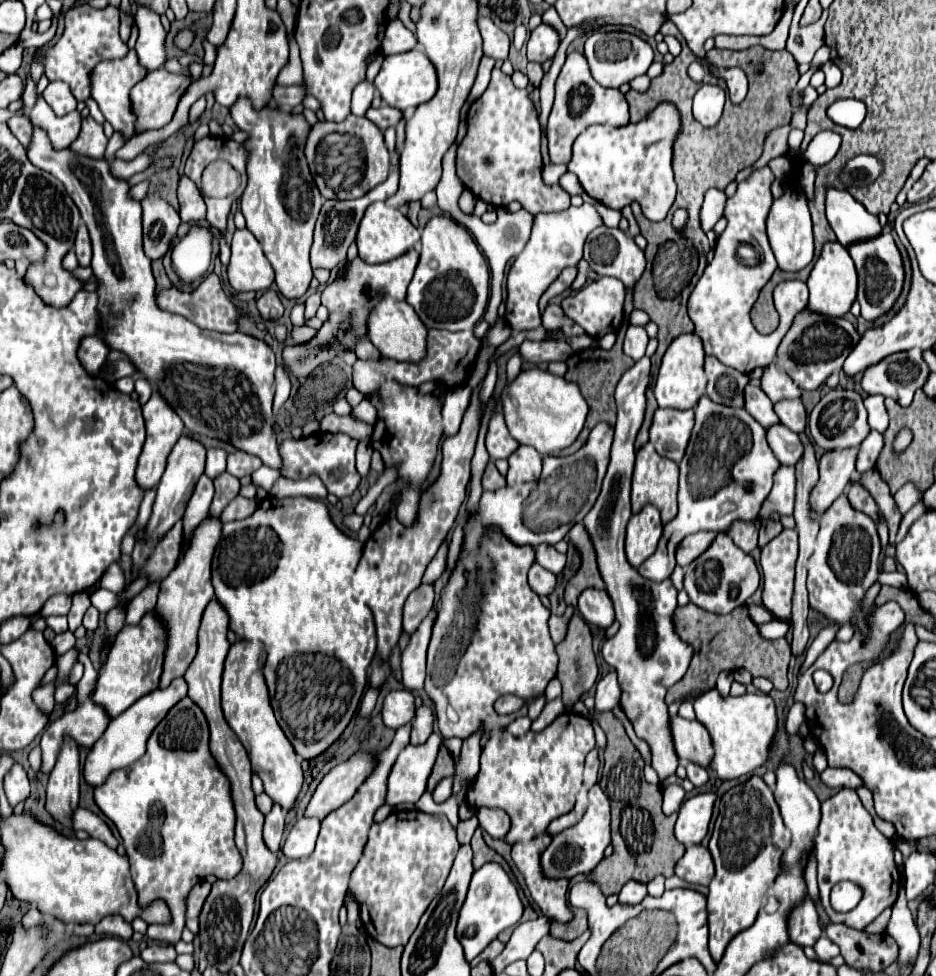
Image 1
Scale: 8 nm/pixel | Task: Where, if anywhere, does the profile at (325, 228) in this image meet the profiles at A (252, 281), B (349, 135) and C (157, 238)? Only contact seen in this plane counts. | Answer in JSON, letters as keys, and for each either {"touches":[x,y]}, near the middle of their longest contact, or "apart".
{"A":"apart","B":{"touches":[368,190]},"C":"apart"}

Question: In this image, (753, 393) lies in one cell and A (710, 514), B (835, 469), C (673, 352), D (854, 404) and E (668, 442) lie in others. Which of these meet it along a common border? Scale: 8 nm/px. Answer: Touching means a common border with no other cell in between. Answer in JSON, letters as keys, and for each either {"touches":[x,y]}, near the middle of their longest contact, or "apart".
{"A":{"touches":[755,418]},"B":"apart","C":"apart","D":"apart","E":"apart"}

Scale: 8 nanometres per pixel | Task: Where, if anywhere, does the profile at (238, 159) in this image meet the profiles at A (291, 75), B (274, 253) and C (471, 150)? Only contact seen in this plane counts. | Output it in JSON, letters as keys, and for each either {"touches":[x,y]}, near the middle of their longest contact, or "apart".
{"A":"apart","B":{"touches":[246,161]},"C":"apart"}

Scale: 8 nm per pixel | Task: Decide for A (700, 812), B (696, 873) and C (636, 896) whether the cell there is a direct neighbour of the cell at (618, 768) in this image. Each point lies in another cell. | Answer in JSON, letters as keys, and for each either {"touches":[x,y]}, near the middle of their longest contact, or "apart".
{"A":{"touches":[675,833]},"B":{"touches":[679,859]},"C":{"touches":[630,880]}}

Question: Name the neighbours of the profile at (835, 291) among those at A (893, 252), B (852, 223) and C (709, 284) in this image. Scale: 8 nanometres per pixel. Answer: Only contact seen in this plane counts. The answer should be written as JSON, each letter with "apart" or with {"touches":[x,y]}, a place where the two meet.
{"A":{"touches":[856,271]},"B":{"touches":[841,244]},"C":{"touches":[808,295]}}

